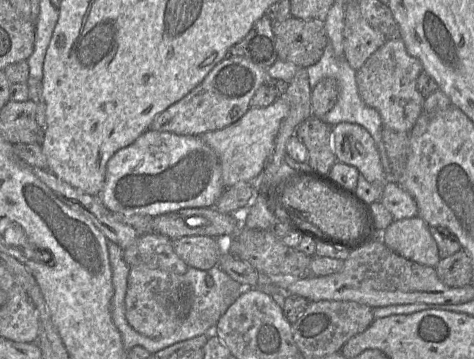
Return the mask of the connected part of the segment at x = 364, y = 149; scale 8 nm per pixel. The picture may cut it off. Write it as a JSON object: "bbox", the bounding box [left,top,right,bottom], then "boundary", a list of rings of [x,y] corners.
{"bbox":[332,124,386,183],"boundary":[[[358,124],[332,126],[333,152],[339,162],[357,168],[370,183],[386,183],[380,155],[370,133]]]}

